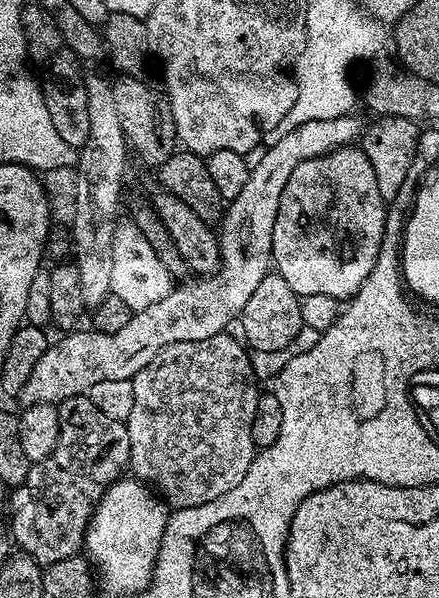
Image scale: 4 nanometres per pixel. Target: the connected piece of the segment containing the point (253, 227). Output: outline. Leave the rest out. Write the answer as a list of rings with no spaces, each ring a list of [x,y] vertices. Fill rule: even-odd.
[[[349,113],[334,119],[308,121],[277,144],[265,148],[260,159],[253,162],[240,193],[225,206],[218,225],[219,270],[211,276],[185,280],[173,287],[166,299],[158,299],[158,303],[150,303],[150,307],[135,310],[122,331],[68,331],[61,336],[64,337],[61,341],[53,340],[18,394],[21,406],[59,406],[61,401],[87,394],[88,389],[102,379],[131,381],[146,363],[150,363],[150,359],[154,359],[154,355],[158,355],[158,351],[170,347],[170,343],[210,339],[210,335],[225,332],[230,327],[228,325],[239,318],[247,300],[271,270],[274,220],[277,219],[282,191],[294,168],[306,159],[351,146],[361,138],[363,131],[364,125],[362,127]]]

